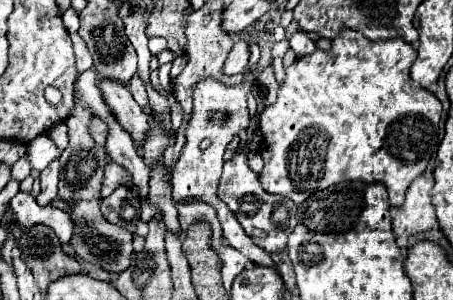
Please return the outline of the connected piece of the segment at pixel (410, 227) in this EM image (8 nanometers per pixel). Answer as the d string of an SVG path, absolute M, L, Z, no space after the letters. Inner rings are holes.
M426 176L416 178L406 190L406 202L398 208L392 230L396 236L414 236L436 228L436 214L430 198L432 180Z

